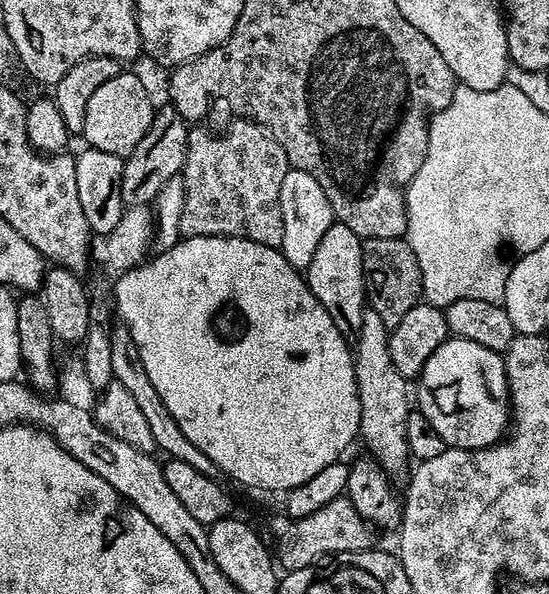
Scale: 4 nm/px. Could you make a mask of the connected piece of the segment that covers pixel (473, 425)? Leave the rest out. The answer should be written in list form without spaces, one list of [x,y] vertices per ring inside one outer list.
[[[448,336],[431,355],[417,378],[419,390],[414,390],[418,412],[433,423],[437,435],[452,449],[489,449],[504,440],[509,425],[509,390],[507,372],[503,366],[503,357],[494,353],[481,343],[469,343],[469,339]]]

